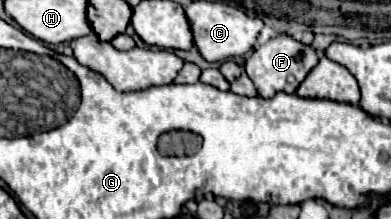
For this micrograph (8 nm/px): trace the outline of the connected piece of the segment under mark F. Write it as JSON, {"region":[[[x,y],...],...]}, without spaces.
{"region":[[[280,35],[280,37],[270,39],[268,43],[256,47],[252,51],[252,55],[246,59],[244,67],[246,67],[248,77],[256,85],[258,95],[264,97],[264,99],[270,99],[278,91],[294,93],[316,63],[318,63],[318,55],[310,45],[304,45],[304,43],[300,43],[300,41],[296,41],[296,39],[288,37],[288,35]]]}

